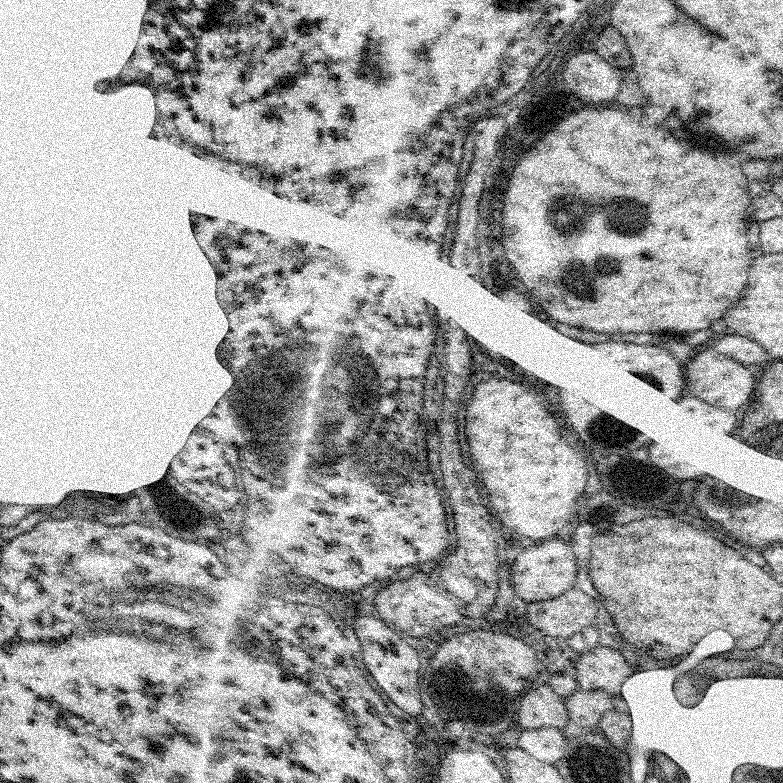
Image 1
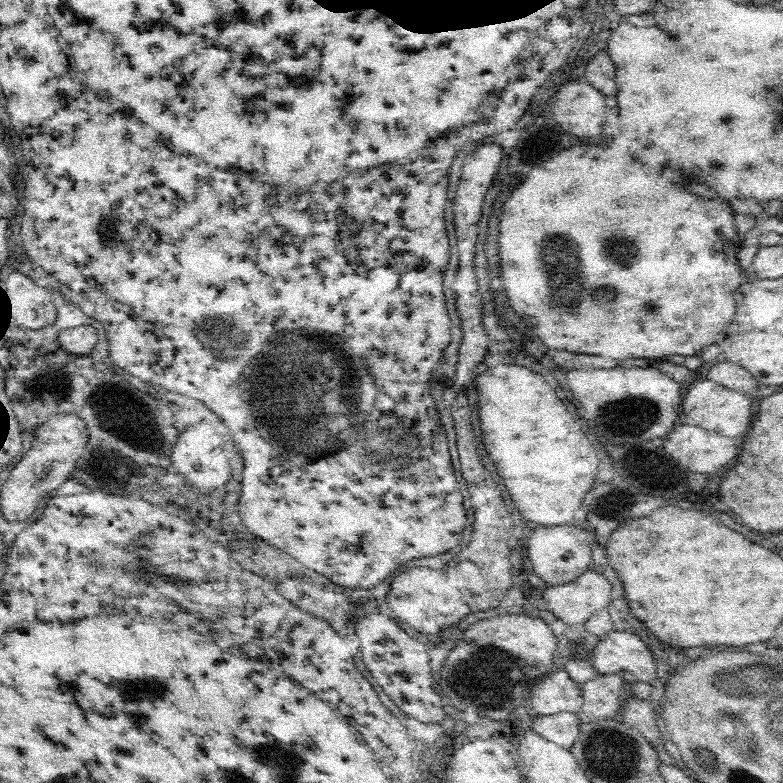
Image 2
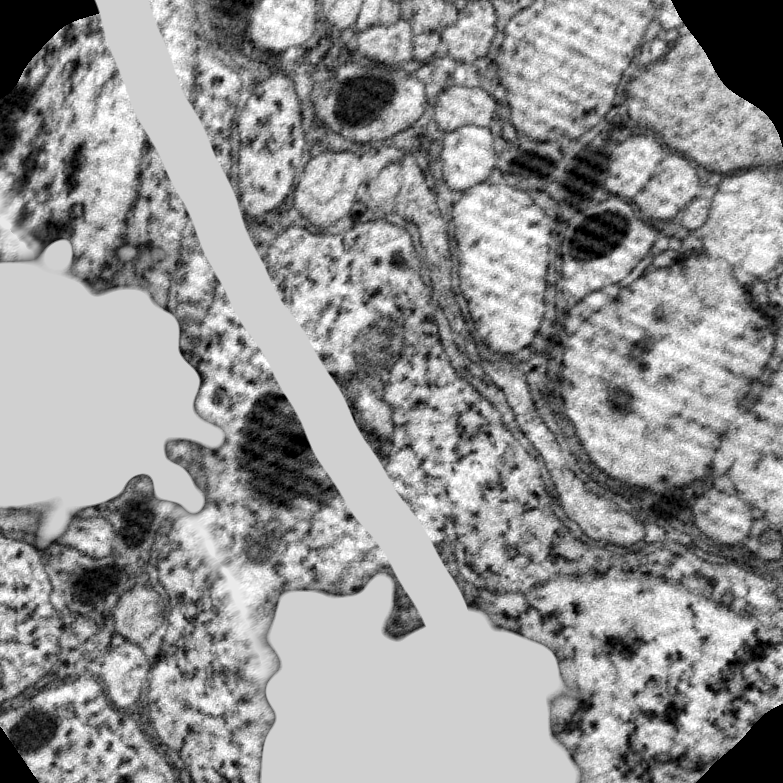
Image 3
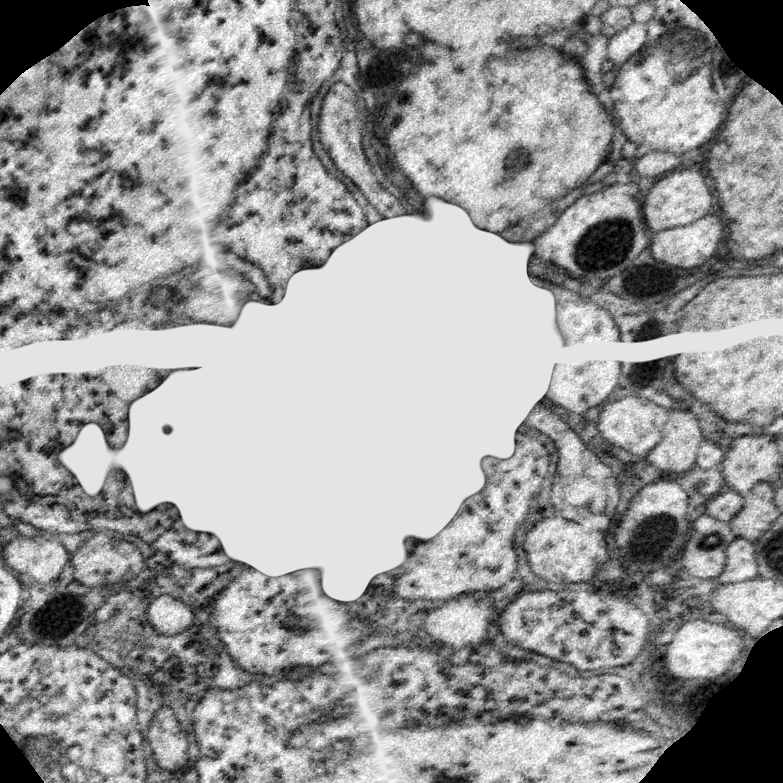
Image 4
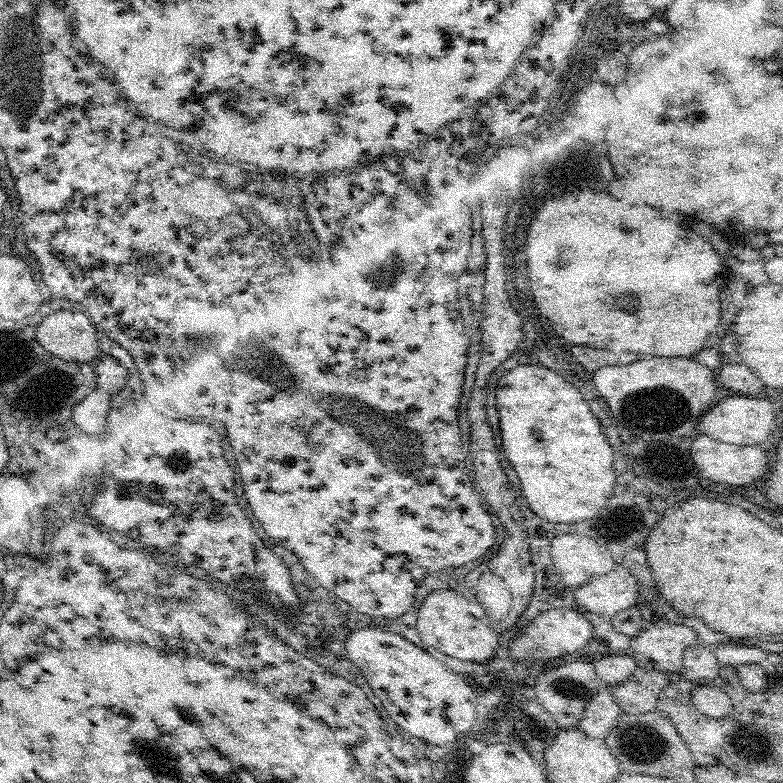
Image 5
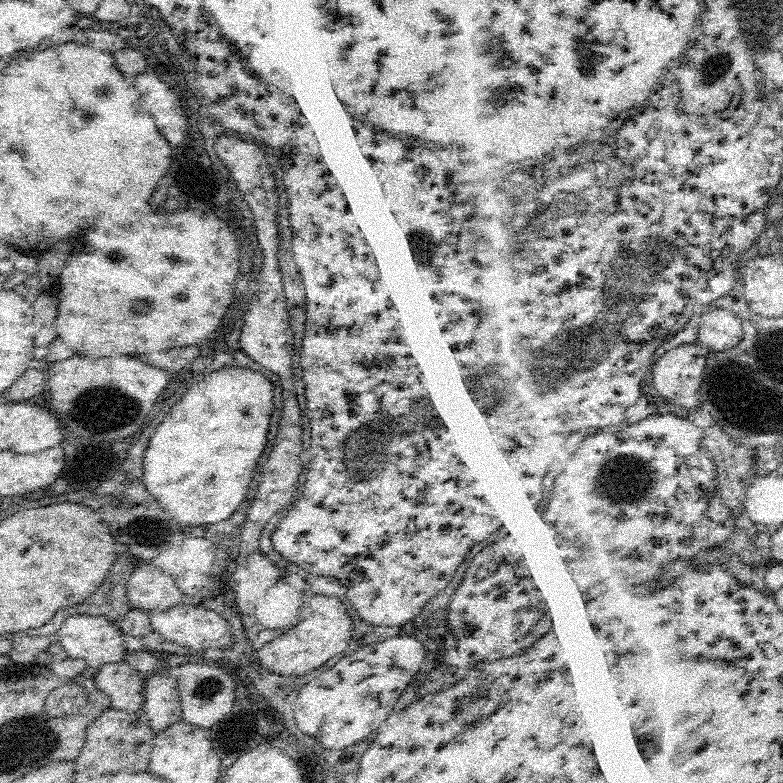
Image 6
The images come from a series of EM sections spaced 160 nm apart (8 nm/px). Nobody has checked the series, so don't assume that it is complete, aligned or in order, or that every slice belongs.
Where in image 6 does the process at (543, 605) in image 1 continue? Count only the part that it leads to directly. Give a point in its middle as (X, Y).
(150, 590)

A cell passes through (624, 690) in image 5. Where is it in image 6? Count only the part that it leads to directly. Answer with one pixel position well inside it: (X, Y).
(125, 685)

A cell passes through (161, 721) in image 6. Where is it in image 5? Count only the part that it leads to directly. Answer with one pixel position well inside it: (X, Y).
(601, 714)

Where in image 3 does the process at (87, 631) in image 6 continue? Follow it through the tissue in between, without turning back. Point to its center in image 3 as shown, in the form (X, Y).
(470, 36)

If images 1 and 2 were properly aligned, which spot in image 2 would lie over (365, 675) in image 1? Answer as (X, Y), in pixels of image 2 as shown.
(368, 671)

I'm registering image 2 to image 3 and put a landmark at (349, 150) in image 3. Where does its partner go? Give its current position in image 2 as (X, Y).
(468, 627)

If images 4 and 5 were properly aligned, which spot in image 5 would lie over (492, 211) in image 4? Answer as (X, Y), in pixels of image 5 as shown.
(572, 324)

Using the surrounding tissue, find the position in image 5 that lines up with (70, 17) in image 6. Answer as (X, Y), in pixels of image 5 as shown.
(678, 18)

